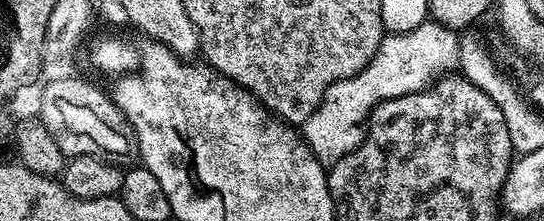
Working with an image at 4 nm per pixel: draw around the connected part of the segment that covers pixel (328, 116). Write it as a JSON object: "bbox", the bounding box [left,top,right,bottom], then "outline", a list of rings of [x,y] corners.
{"bbox":[304,21,459,165],"outline":[[[427,21],[406,33],[383,34],[374,60],[360,73],[336,81],[322,92],[320,105],[304,125],[304,138],[310,152],[324,165],[339,163],[362,143],[364,124],[371,108],[396,97],[411,95],[435,82],[439,73],[452,69],[458,61],[459,32]]]}

